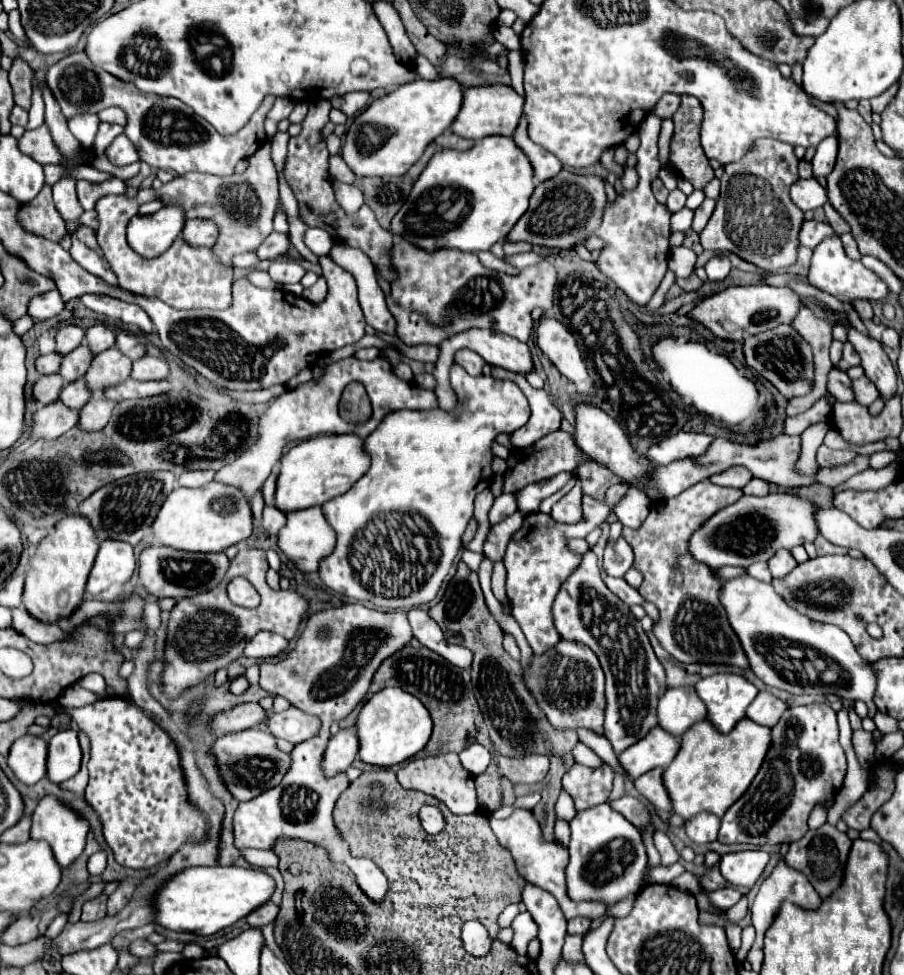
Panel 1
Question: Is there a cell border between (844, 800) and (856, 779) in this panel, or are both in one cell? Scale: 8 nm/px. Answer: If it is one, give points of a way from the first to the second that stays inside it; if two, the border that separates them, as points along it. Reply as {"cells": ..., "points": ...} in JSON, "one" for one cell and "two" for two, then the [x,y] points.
{"cells":"one","points":[[854,790]]}

